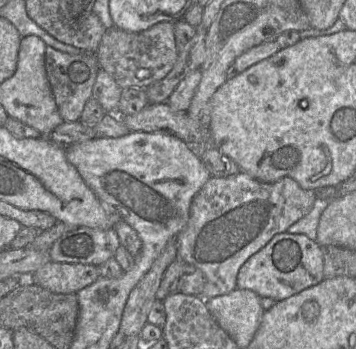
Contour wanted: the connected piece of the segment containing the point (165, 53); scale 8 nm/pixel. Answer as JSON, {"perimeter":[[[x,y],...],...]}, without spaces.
{"perimeter":[[[160,22],[141,32],[106,29],[95,52],[98,64],[122,88],[147,88],[164,78],[173,68],[179,50],[174,36],[174,23]]]}

